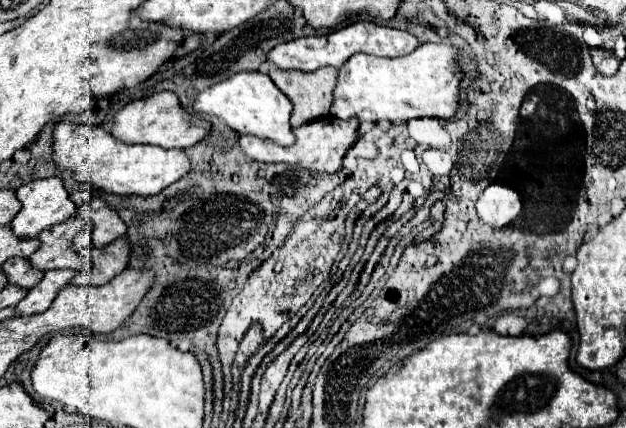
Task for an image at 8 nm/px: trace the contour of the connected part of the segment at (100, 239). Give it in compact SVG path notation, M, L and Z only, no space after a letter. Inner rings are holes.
M97 195L91 197L83 207L77 209L77 215L93 225L91 247L103 247L125 235L125 223L117 217L117 213Z

